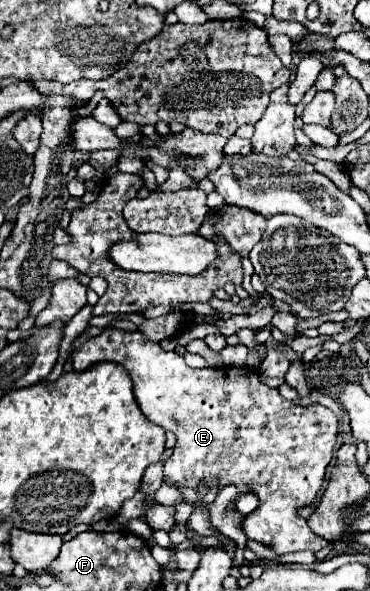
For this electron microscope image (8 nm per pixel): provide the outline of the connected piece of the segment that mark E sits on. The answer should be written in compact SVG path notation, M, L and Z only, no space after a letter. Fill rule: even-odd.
M104 327L100 335L84 341L74 353L72 363L74 371L84 371L92 363L112 361L120 363L132 383L134 395L142 409L142 413L156 425L172 431L176 435L174 453L164 461L164 481L182 487L196 489L200 481L206 481L208 487L222 489L228 483L234 483L238 489L252 489L260 505L258 509L244 519L242 527L246 537L256 539L264 545L270 545L278 555L296 553L296 551L320 551L329 544L327 540L312 533L306 519L296 515L298 507L310 505L322 487L324 471L332 459L332 449L338 437L338 417L324 405L294 405L292 401L284 399L278 389L264 385L258 379L256 371L242 369L242 367L204 367L192 369L184 363L178 351L164 351L158 343L144 339L140 331L128 333L114 327ZM248 371L250 375L244 377L242 373Z

